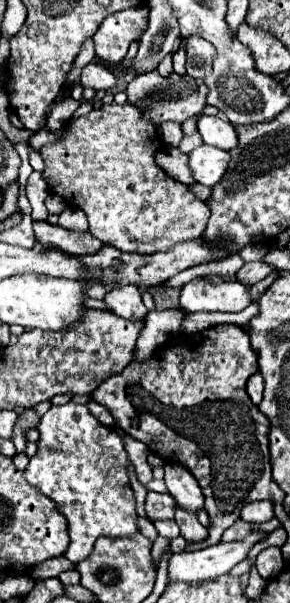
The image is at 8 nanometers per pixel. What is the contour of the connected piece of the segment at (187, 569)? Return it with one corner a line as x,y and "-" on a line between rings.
250,531
242,541
218,543
192,553
174,553
170,559
168,583
186,581
202,583
228,573
236,563
246,559
248,551
262,539
262,531

